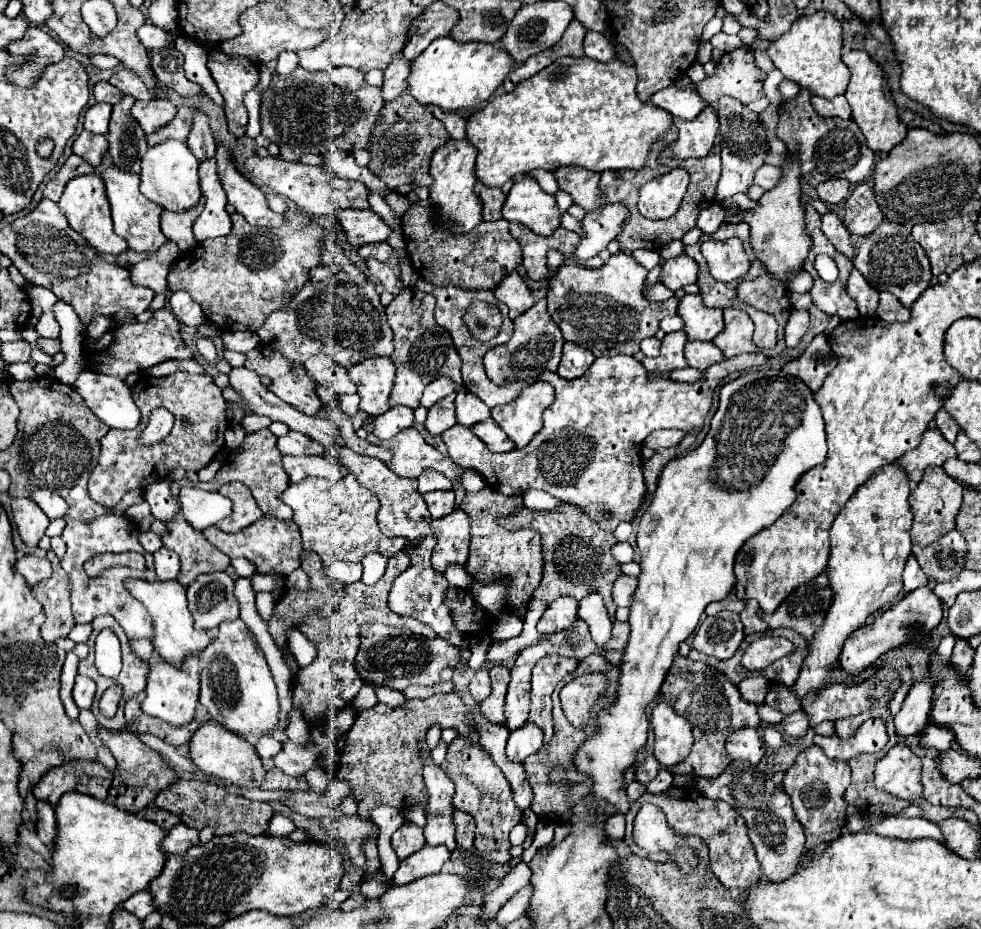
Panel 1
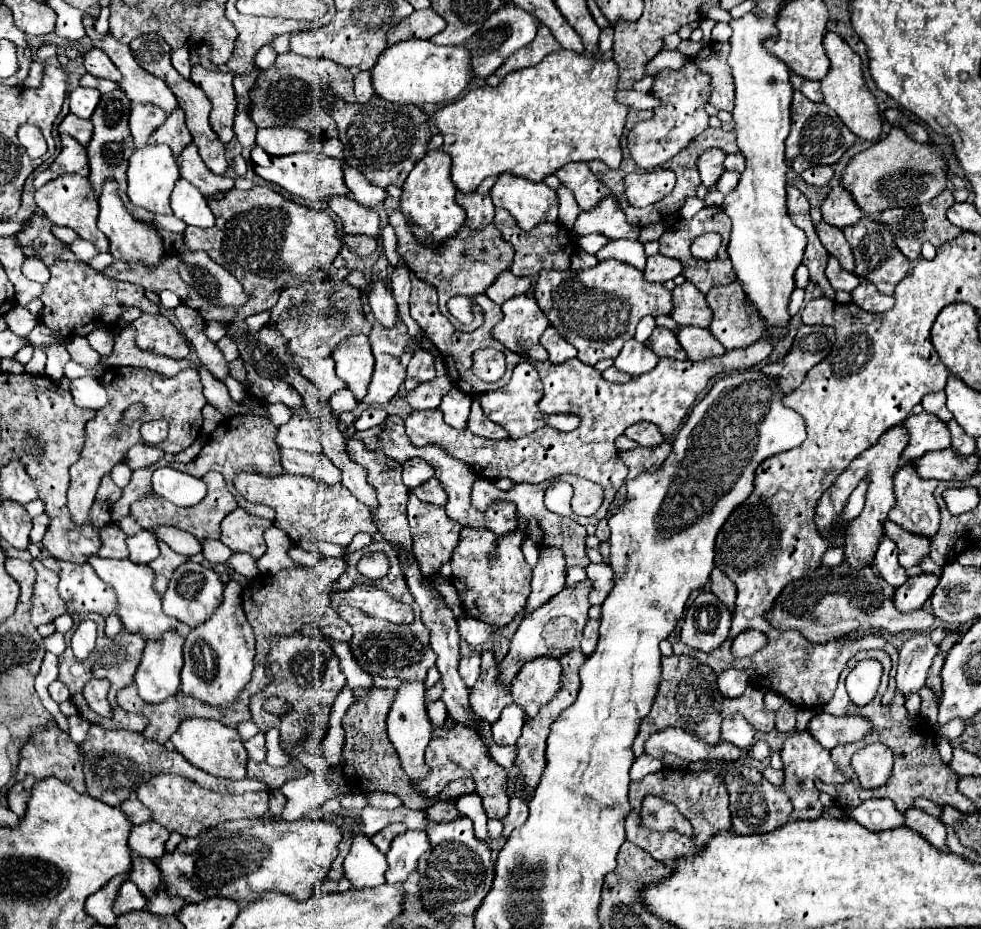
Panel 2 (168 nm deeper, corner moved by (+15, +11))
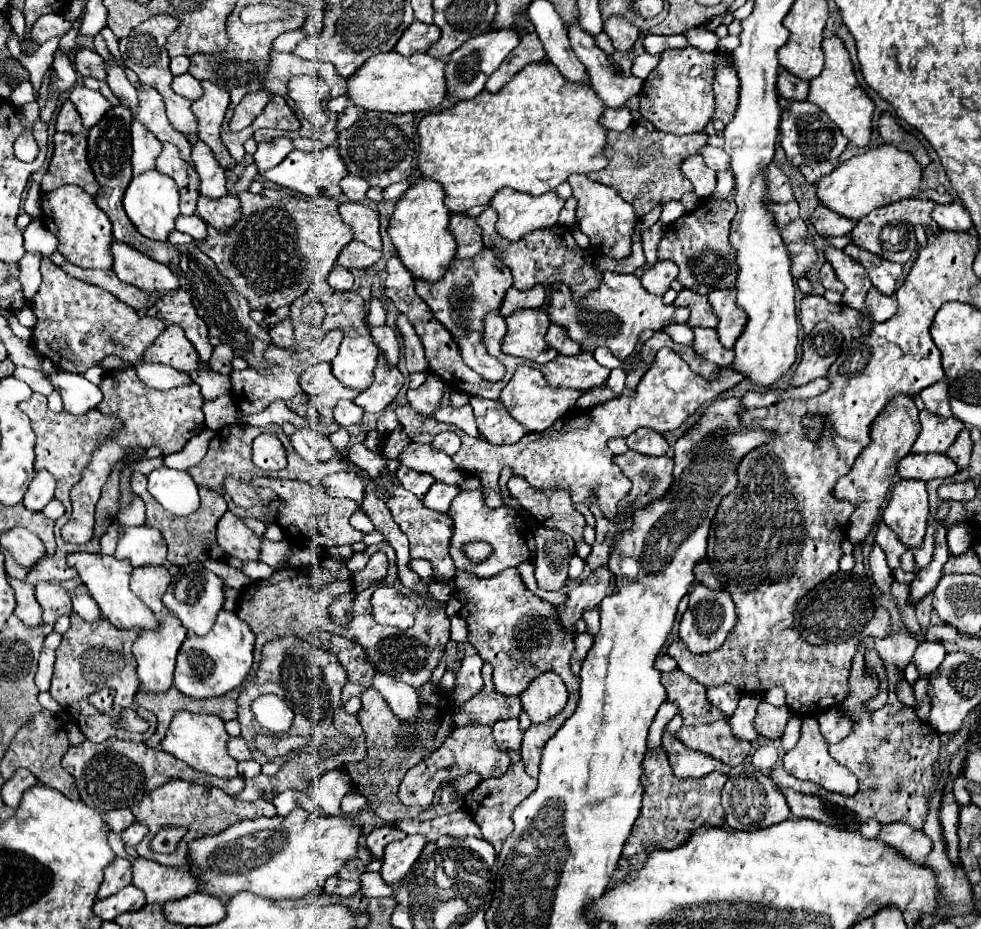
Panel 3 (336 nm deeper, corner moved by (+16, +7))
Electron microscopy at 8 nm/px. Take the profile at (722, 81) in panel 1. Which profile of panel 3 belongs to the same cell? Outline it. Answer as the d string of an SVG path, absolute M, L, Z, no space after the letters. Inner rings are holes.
M722 65L716 73L716 81L714 81L714 93L716 93L716 113L714 119L720 119L724 123L732 121L732 115L736 113L736 91L740 89L738 83L738 75L736 69Z

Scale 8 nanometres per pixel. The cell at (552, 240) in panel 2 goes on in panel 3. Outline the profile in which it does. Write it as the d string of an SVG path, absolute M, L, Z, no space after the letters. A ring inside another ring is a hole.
M486 207L478 217L476 223L482 229L482 239L488 249L492 249L498 259L512 271L514 287L520 291L528 291L534 285L552 285L554 281L566 283L572 287L574 293L588 295L592 289L600 287L600 271L594 269L594 255L590 251L584 251L576 245L570 231L562 225L554 225L548 229L538 229L532 235L526 235L522 241L508 241L496 233L496 221L498 215L492 211L492 207Z

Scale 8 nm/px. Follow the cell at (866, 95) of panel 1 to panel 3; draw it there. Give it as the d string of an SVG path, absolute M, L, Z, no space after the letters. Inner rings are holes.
M826 37L822 41L822 51L826 55L826 63L822 73L816 79L810 79L810 93L808 101L816 103L842 131L842 135L858 145L866 147L870 143L870 133L872 133L872 113L874 113L874 103L872 99L864 93L864 89L858 85L854 67L850 61L850 55L842 43L840 37Z

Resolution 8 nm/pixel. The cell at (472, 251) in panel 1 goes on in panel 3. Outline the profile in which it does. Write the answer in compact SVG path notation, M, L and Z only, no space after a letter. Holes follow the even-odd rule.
M482 249L480 255L476 255L474 259L454 259L446 271L446 277L438 283L426 283L416 279L416 293L426 301L434 317L450 331L452 339L456 339L464 363L488 381L500 381L504 377L504 365L492 355L488 355L482 341L482 323L486 313L500 309L500 303L510 287L510 269L500 263L490 249Z

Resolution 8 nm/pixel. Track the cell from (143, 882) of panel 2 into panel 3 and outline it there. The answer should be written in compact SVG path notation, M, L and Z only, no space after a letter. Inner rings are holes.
M108 830L107 836L109 845L113 852L115 853L115 855L129 859L130 856L125 851L123 841L120 838L118 838L111 830Z

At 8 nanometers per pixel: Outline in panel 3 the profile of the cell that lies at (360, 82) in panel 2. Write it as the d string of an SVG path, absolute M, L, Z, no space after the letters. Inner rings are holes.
M348 105L348 107L346 107L346 109L340 113L340 117L338 117L336 131L340 133L340 131L348 129L352 123L356 123L356 119L358 119L358 107L354 107L354 105Z

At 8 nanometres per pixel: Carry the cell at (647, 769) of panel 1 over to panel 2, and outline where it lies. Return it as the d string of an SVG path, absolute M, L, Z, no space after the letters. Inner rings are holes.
M685 655L663 657L657 699L653 701L651 713L641 721L639 735L635 737L635 743L633 743L633 753L635 757L641 757L643 743L647 741L647 737L665 727L679 727L683 731L691 731L691 735L699 735L699 739L703 739L705 743L717 745L719 725L727 715L733 715L733 713L741 713L757 731L775 729L775 713L769 713L763 707L763 689L747 687L743 697L725 699L721 691L717 691L717 673L709 665L703 665L695 657L689 659Z

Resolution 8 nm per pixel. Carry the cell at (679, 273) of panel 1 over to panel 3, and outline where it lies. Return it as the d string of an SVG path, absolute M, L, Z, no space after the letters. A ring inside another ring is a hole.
M658 261L644 271L642 285L648 293L662 297L670 289L670 283L676 277L678 277L678 267L674 261Z

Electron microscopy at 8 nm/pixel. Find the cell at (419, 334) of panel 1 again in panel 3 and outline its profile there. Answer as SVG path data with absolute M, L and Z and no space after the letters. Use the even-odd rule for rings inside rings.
M380 355L378 365L374 369L372 385L366 391L358 393L354 403L368 413L380 413L394 401L394 397L398 395L402 385L404 385L402 373L396 367L392 367L392 369L386 367L384 357Z

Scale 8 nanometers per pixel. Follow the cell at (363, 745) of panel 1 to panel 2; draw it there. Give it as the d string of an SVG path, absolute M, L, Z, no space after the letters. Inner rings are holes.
M373 687L365 697L357 699L343 719L345 729L345 743L343 743L343 775L351 781L357 791L385 791L395 793L403 799L405 807L409 809L425 809L427 799L413 789L409 777L401 769L397 759L397 751L387 739L387 713L395 699L397 690Z

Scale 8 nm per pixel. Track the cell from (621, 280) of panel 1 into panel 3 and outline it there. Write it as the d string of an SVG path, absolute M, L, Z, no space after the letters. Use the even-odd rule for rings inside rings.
M606 271L600 283L600 289L590 293L580 303L572 301L572 291L568 285L554 283L548 315L552 323L566 327L568 335L582 345L582 351L594 351L596 347L608 347L614 357L624 359L636 349L638 335L644 329L662 331L672 323L686 323L690 317L690 310L684 307L676 308L674 305L664 305L662 297L656 297L644 291L636 275L618 275L618 273ZM614 323L616 323L616 333L614 333Z

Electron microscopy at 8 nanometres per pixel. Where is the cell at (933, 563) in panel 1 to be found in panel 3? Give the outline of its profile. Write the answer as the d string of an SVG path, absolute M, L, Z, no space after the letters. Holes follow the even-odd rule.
M878 521L878 531L876 531L876 543L882 547L882 551L886 553L886 561L890 565L890 569L900 567L900 555L906 551L906 547L898 541L898 537L892 533L892 529L884 523Z

